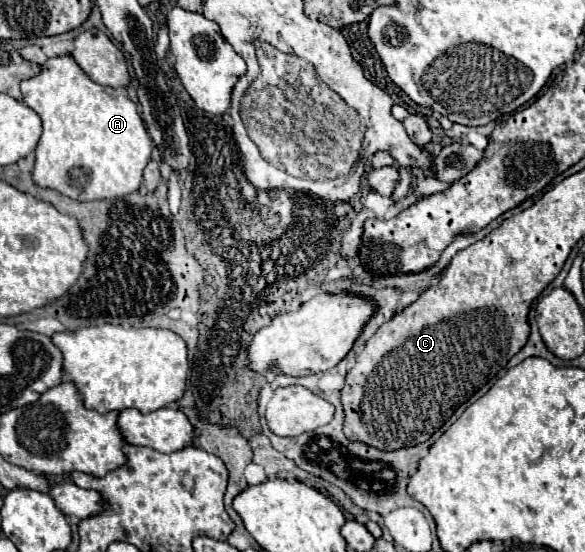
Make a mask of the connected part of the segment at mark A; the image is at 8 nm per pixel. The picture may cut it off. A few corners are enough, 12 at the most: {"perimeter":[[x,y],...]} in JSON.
{"perimeter":[[71,56],[21,84],[33,182],[77,202],[139,190],[135,102]]}

